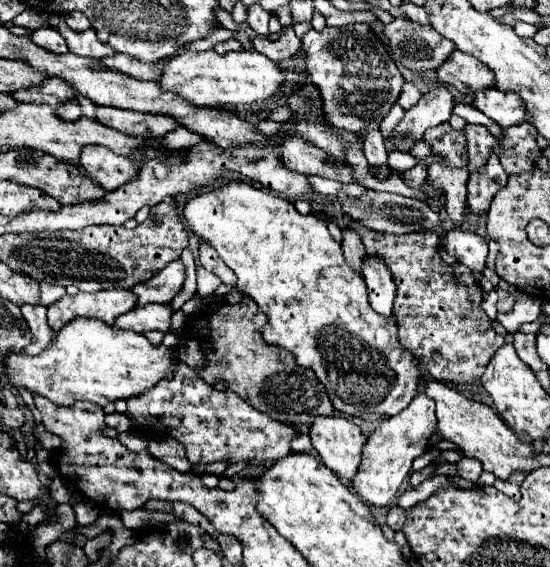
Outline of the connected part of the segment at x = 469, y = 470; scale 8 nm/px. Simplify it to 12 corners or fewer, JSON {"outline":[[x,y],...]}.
{"outline":[[461,458],[457,474],[463,480],[477,482],[483,466],[479,460]]}

